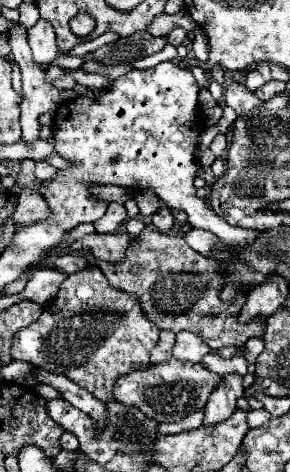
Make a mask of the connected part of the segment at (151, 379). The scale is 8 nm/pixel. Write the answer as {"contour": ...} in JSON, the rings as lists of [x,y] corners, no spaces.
{"contour":[[[168,359],[160,365],[152,365],[144,371],[132,371],[122,375],[114,385],[114,399],[126,405],[136,405],[142,413],[156,421],[174,423],[184,419],[190,411],[202,409],[206,405],[204,395],[204,367],[200,363]]]}

